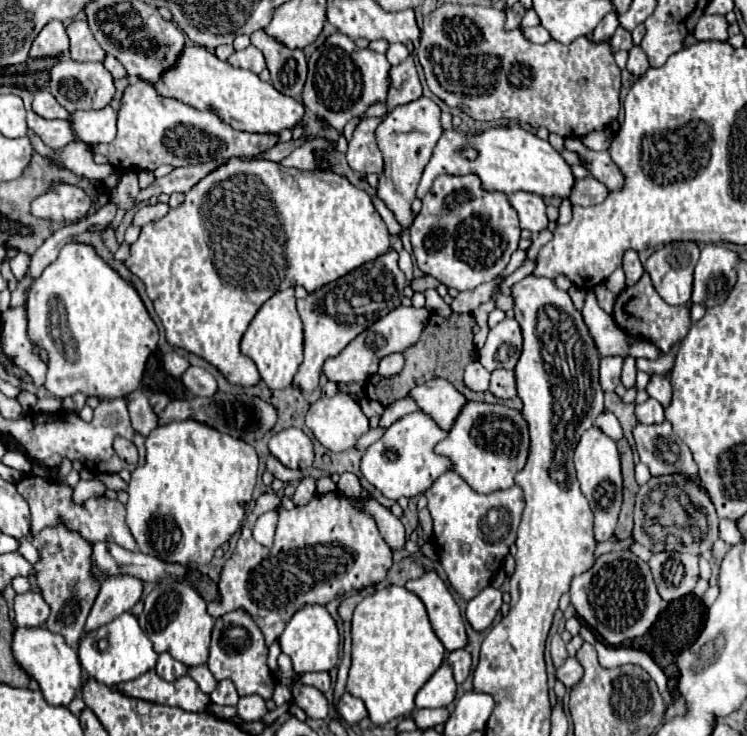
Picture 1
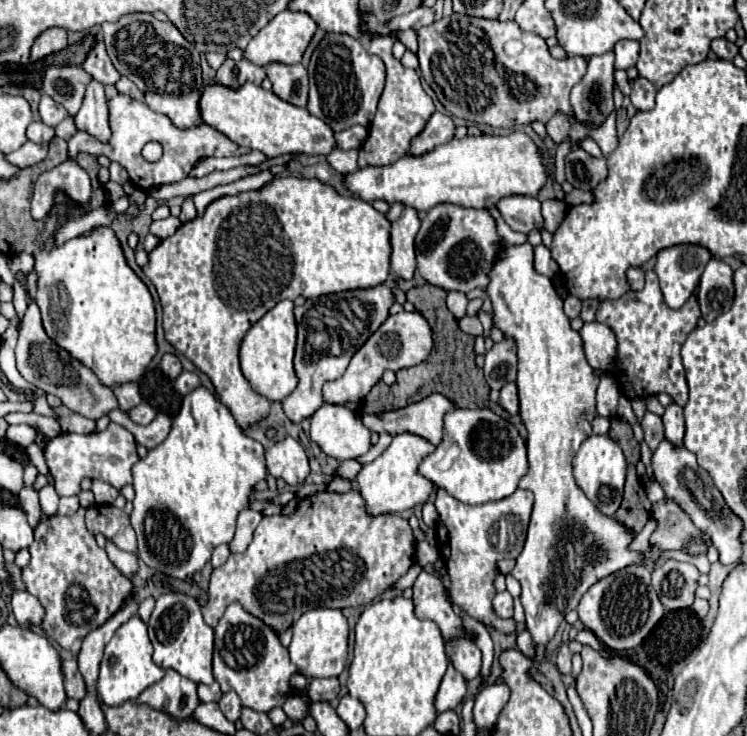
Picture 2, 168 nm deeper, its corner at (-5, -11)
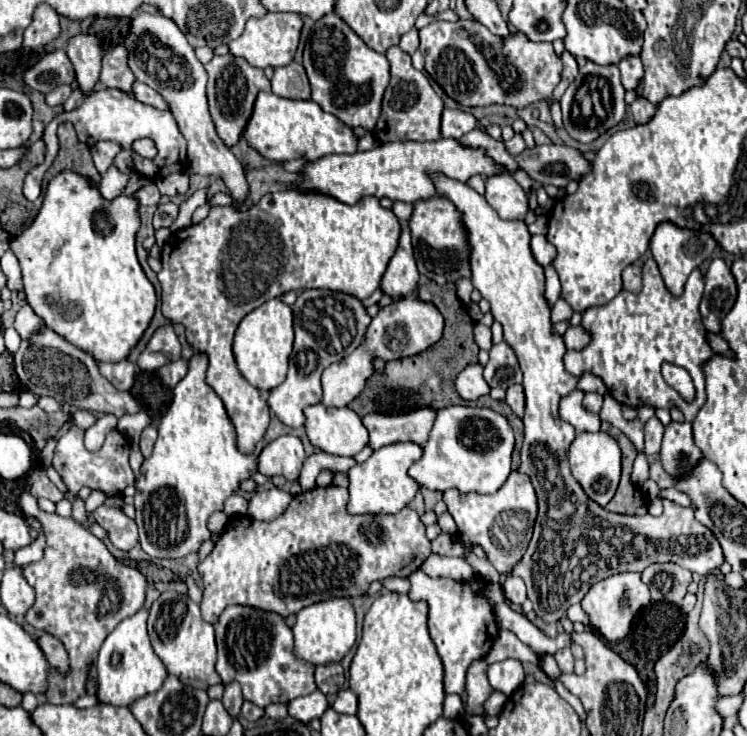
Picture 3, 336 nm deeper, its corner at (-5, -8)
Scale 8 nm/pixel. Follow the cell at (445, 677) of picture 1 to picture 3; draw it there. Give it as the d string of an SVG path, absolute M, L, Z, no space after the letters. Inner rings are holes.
M422 570L412 572L410 576L412 588L410 598L412 600L424 600L428 602L428 628L430 636L436 644L436 650L444 664L444 690L446 694L462 694L466 684L466 670L472 660L484 658L496 636L498 636L498 622L494 616L492 606L482 596L482 588L486 586L486 580L474 574L474 578L460 582L452 578L430 578Z

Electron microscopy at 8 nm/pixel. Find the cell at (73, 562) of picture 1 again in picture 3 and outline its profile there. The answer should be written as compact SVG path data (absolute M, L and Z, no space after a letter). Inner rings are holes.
M30 492L20 496L20 508L24 514L36 516L44 524L46 534L44 558L22 568L28 584L36 590L36 600L24 618L30 626L56 636L64 644L70 660L70 670L64 674L50 668L48 688L42 696L44 702L50 704L74 704L86 694L92 664L108 632L112 632L120 620L136 614L144 606L148 582L140 570L116 560L102 540L88 528L76 524L74 518L42 512Z

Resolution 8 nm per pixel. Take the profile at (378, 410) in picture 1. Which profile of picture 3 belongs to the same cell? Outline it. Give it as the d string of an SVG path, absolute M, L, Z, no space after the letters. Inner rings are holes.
M420 408L410 414L400 416L384 416L384 414L368 414L362 418L370 440L368 446L378 450L388 444L396 442L414 442L424 444L428 440L436 410L434 408Z

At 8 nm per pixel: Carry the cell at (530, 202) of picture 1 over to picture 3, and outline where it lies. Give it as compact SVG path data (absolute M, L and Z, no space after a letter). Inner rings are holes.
M496 174L486 178L484 198L506 220L524 218L528 212L528 198L510 174Z

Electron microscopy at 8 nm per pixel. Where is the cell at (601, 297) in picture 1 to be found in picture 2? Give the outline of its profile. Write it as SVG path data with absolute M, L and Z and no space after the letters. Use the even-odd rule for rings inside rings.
M586 299L586 301L582 303L582 315L580 315L580 317L582 317L586 323L594 321L598 307L600 307L600 299Z

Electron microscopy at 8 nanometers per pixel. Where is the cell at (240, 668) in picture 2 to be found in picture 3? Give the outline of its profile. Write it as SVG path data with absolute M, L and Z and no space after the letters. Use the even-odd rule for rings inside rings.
M228 606L220 618L222 620L214 624L218 644L216 672L220 674L224 684L238 680L244 700L266 708L272 702L288 704L296 696L306 696L316 690L314 664L296 660L296 656L292 654L292 630L286 626L280 614L248 606Z

